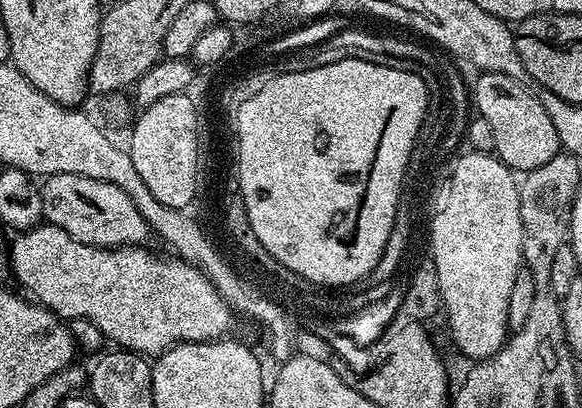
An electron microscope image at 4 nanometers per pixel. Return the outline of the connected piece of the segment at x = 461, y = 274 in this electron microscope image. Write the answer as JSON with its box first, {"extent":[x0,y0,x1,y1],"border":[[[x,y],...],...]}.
{"extent":[429,157,523,359],"border":[[[466,157],[455,164],[451,186],[441,190],[437,200],[437,221],[429,256],[436,267],[442,305],[446,308],[445,324],[450,324],[455,347],[469,359],[491,357],[508,340],[508,298],[518,270],[523,268],[519,182],[514,177],[512,170],[500,160]]]}

